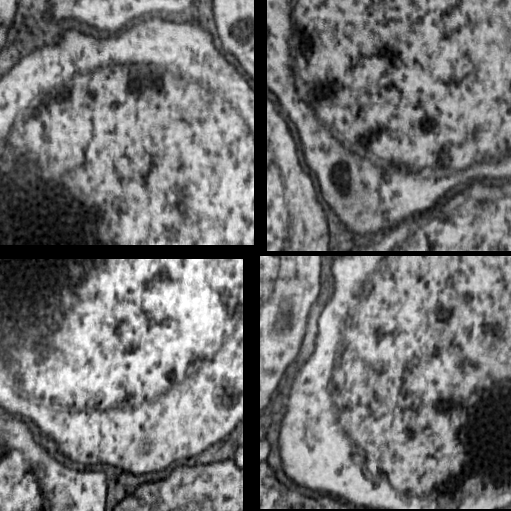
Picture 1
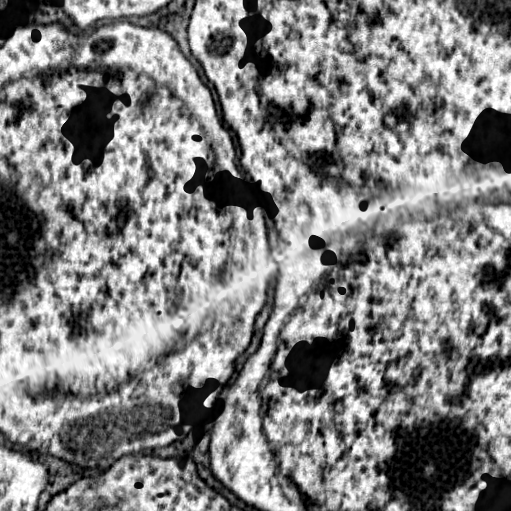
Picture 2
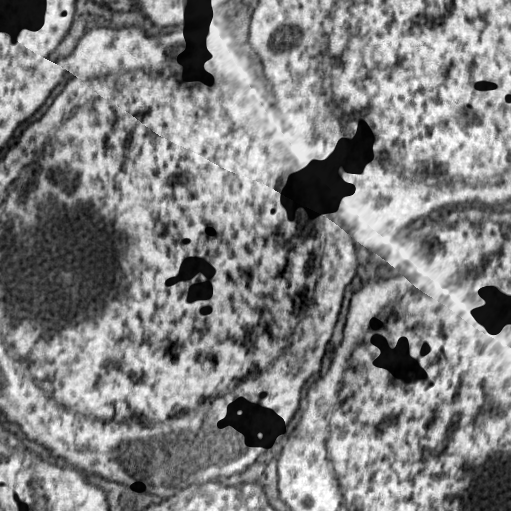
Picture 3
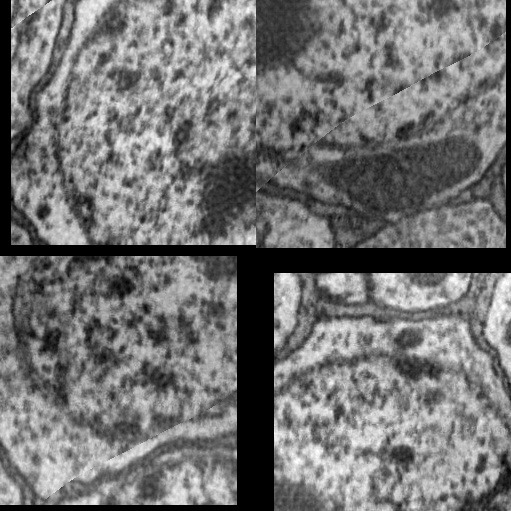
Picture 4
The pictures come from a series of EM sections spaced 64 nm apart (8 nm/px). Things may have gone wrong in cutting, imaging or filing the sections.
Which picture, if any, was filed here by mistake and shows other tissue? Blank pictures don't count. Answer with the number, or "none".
none

